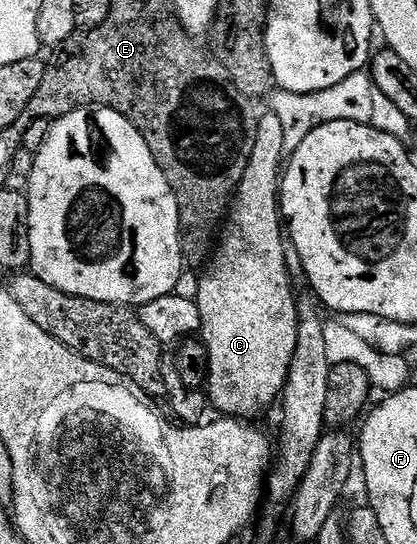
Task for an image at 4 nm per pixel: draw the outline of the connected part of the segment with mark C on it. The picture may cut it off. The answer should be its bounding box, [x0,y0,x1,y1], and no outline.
[197,112,299,420]

